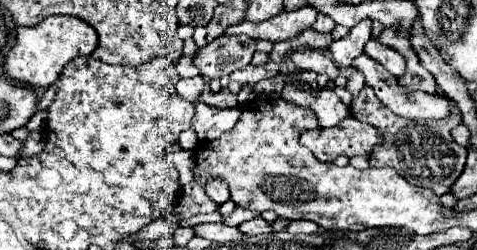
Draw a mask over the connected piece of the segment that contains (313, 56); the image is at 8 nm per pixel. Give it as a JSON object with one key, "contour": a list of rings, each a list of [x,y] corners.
{"contour":[[[299,49],[291,53],[291,61],[295,63],[297,69],[307,69],[307,71],[315,71],[315,73],[325,73],[329,79],[335,79],[341,75],[339,67],[335,67],[335,63],[331,61],[329,55],[325,55],[323,51],[315,51],[315,49]]]}

